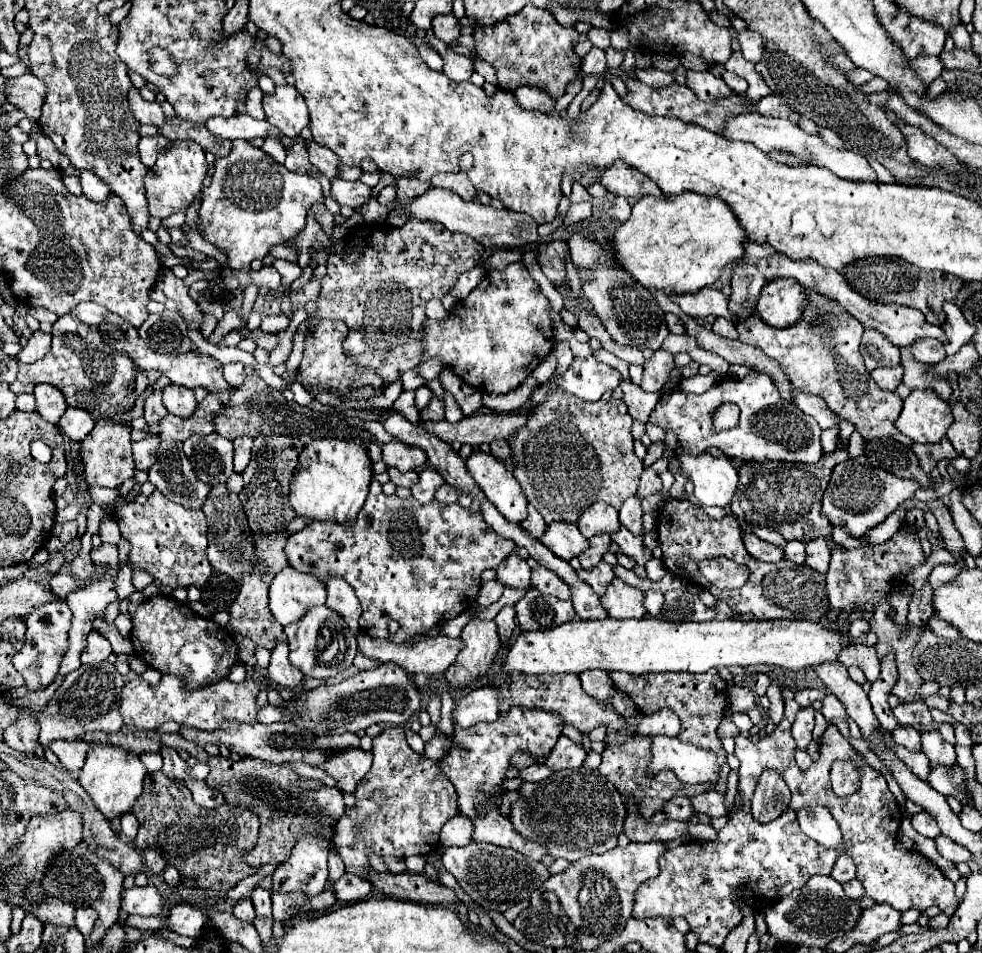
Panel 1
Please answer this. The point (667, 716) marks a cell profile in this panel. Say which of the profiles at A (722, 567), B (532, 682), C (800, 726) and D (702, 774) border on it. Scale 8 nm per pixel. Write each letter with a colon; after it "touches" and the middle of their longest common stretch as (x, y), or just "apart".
A: apart
B: touches (632, 726)
C: apart
D: touches (664, 735)

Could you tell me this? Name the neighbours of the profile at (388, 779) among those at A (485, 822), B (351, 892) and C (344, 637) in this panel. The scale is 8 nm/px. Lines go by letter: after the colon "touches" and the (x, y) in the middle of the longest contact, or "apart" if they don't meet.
A: touches (451, 783)
B: touches (355, 874)
C: apart

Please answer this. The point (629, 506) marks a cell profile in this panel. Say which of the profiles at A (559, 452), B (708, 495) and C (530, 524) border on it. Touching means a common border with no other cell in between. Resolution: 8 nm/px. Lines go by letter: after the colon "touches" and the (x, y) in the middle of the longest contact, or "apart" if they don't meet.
A: touches (625, 500)
B: apart
C: apart

